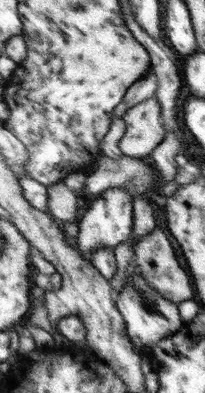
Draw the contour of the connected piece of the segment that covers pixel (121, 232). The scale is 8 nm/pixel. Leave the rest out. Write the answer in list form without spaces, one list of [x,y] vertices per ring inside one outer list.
[[[122,187],[109,188],[96,200],[81,219],[81,233],[74,239],[79,251],[94,262],[98,250],[112,247],[132,239],[134,234],[134,195]]]

